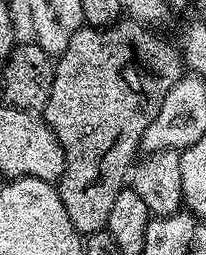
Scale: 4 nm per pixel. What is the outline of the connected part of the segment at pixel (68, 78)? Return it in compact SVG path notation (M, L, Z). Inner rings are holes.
M123 22L106 29L84 25L73 33L55 63L52 92L41 111L67 162L57 184L59 196L69 221L84 237L106 228L113 201L125 190L135 150L140 150L149 121L157 117L165 93L185 74L176 44L158 39L154 30Z

